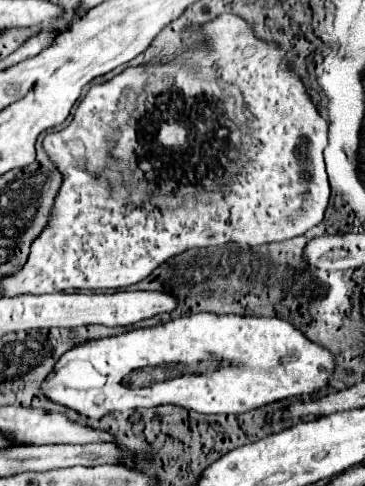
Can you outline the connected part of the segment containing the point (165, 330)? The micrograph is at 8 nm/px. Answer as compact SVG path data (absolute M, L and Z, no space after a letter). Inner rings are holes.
M197 313L179 317L155 327L133 329L129 333L81 343L63 355L55 371L43 381L45 395L71 407L85 417L101 419L107 413L121 413L139 407L179 405L197 413L247 413L281 399L305 397L323 391L333 375L335 359L331 351L307 341L289 321L277 317L241 317L241 315L211 315ZM223 363L219 369L207 365Z

